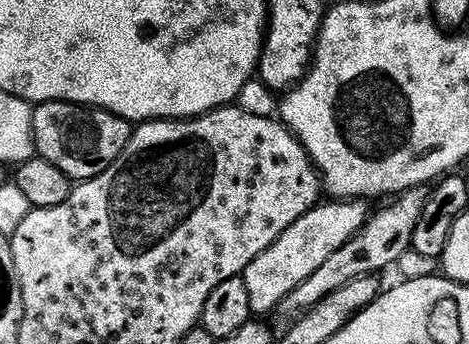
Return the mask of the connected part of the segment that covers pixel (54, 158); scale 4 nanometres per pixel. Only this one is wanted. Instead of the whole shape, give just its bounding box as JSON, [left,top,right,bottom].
[33,100,134,182]

